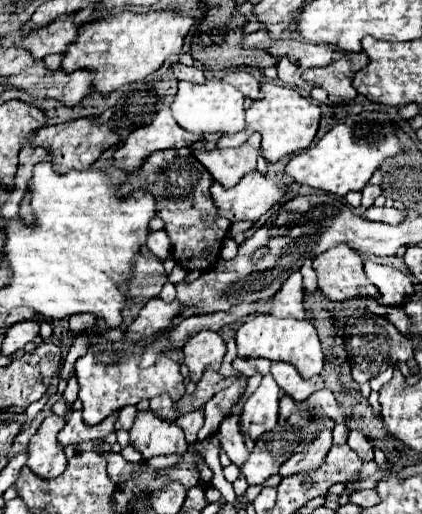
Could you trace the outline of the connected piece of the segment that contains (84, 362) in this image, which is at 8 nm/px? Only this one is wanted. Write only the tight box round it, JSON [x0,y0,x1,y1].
[76,345,186,425]

